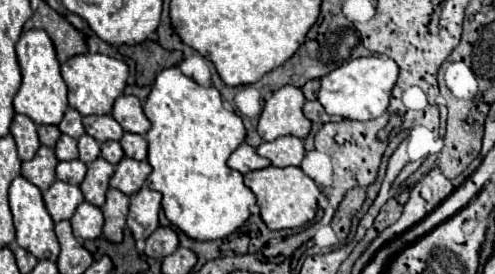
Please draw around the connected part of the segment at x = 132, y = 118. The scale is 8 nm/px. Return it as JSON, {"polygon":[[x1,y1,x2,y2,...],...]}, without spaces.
{"polygon":[[121,95,115,101,111,115,129,133,145,133,151,127,149,119,143,115,139,99,133,95]]}

